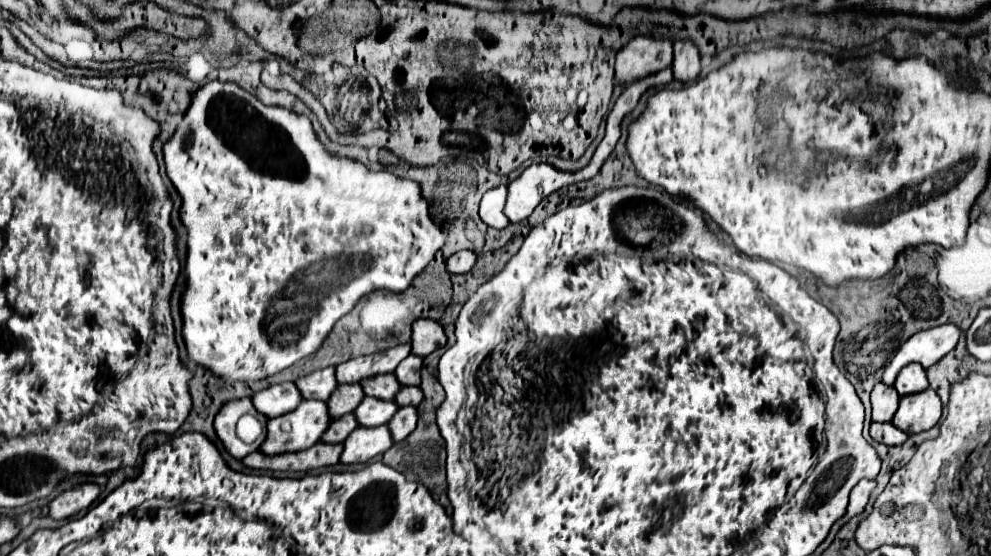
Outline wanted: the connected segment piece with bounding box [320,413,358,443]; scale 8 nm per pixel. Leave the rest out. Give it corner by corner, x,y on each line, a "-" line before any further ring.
346,413
344,417
338,417
330,423
326,429
326,435
322,435
322,443
344,443
344,439
358,427
356,419
352,413

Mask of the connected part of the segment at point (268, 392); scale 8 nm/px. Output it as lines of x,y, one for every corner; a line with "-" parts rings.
294,383
272,385
272,387
252,395
252,403
254,403
256,411
260,411
266,417
284,415
284,413
292,411
294,407
298,407
300,401
302,401
302,397

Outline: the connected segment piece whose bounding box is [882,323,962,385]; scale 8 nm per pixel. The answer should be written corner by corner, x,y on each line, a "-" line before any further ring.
952,323
938,325
938,327
912,335
910,341
906,341
900,347
900,351
896,353
892,363
886,367
882,383
892,385
896,381
896,375
900,373
900,369
910,363
920,363
924,369
932,367
936,361
940,361
948,351
952,351
956,347
960,335
962,335
962,331

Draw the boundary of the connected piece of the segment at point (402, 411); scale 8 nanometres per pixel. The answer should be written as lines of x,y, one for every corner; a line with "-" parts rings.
410,405
408,407
400,407
398,409
398,415
394,415
394,419
390,419
390,423
388,423
394,443
406,439
414,431
416,421
418,421
416,407
410,407

